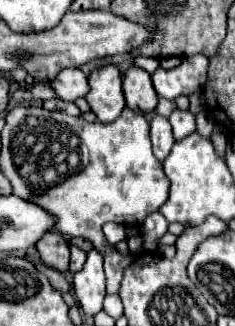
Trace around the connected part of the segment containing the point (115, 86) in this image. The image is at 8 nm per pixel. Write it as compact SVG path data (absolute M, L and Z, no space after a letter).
M104 66L96 68L90 76L90 92L86 94L86 100L96 114L98 122L114 122L120 112L124 110L124 94L122 94L122 76L116 66Z

